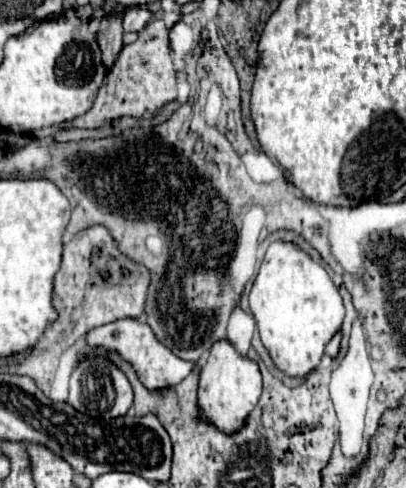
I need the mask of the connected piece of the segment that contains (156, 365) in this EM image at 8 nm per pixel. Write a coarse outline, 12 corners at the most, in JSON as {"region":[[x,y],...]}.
{"region":[[130,317],[90,329],[86,345],[118,353],[146,389],[178,385],[182,361]]}

